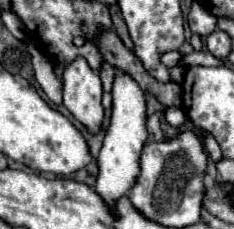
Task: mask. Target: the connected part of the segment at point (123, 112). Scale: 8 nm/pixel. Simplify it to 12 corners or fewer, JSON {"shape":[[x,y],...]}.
{"shape":[[113,83],[95,191],[109,205],[137,179],[147,141],[143,91]]}

